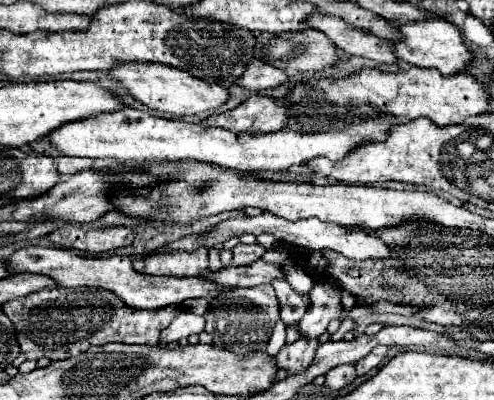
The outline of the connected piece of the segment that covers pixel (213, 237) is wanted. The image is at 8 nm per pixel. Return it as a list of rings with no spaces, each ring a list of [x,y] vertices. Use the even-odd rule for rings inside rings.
[[[262,212],[260,216],[246,216],[246,214],[244,214],[244,216],[228,218],[228,220],[220,222],[220,224],[216,224],[216,226],[208,228],[208,230],[202,232],[202,234],[188,234],[188,236],[180,238],[180,240],[174,240],[174,242],[170,242],[170,244],[158,248],[156,252],[174,252],[174,250],[194,252],[194,250],[200,248],[200,246],[204,246],[204,248],[212,248],[212,246],[216,246],[216,244],[226,242],[226,240],[232,238],[232,236],[242,236],[242,234],[246,234],[246,232],[256,234],[256,236],[262,234],[262,232],[268,232],[268,234],[272,234],[274,238],[278,238],[280,242],[284,242],[284,244],[288,242],[288,244],[304,246],[304,248],[312,248],[312,250],[330,248],[330,250],[340,252],[340,254],[344,254],[346,258],[352,258],[352,260],[386,258],[386,256],[390,256],[390,254],[388,254],[388,246],[386,246],[380,238],[370,236],[370,234],[366,234],[364,230],[354,230],[354,232],[350,232],[350,230],[346,230],[346,228],[334,224],[334,222],[322,222],[322,220],[318,220],[318,218],[298,220],[298,222],[286,222],[284,218],[278,218],[278,216],[270,214],[270,212]]]

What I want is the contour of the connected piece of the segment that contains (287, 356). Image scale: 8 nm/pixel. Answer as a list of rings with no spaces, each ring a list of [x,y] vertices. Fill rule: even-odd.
[[[300,336],[296,342],[282,346],[282,350],[276,356],[276,364],[280,368],[286,368],[288,374],[296,374],[312,362],[318,344],[320,344],[318,340],[310,340],[310,338]]]

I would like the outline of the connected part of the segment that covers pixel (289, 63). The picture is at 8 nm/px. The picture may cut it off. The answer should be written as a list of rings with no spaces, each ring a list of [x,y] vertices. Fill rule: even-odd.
[[[296,30],[290,34],[258,34],[256,38],[256,50],[254,50],[254,58],[272,64],[276,68],[282,68],[286,72],[296,72],[296,70],[322,70],[326,66],[336,64],[338,54],[336,54],[336,46],[318,30]]]

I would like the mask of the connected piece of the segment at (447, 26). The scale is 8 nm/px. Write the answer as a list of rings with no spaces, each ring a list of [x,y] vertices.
[[[426,18],[422,22],[398,24],[398,30],[402,34],[402,40],[392,42],[392,50],[398,60],[408,62],[412,66],[438,68],[444,76],[450,76],[450,74],[460,72],[468,64],[468,60],[472,58],[458,28],[450,22],[446,22],[444,18]]]

